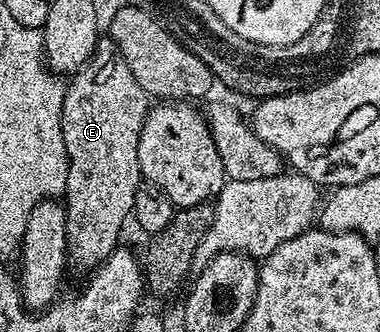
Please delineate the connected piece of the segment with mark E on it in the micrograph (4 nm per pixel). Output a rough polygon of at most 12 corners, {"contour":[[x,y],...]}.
{"contour":[[111,38],[62,101],[73,268],[121,242],[150,97]]}

